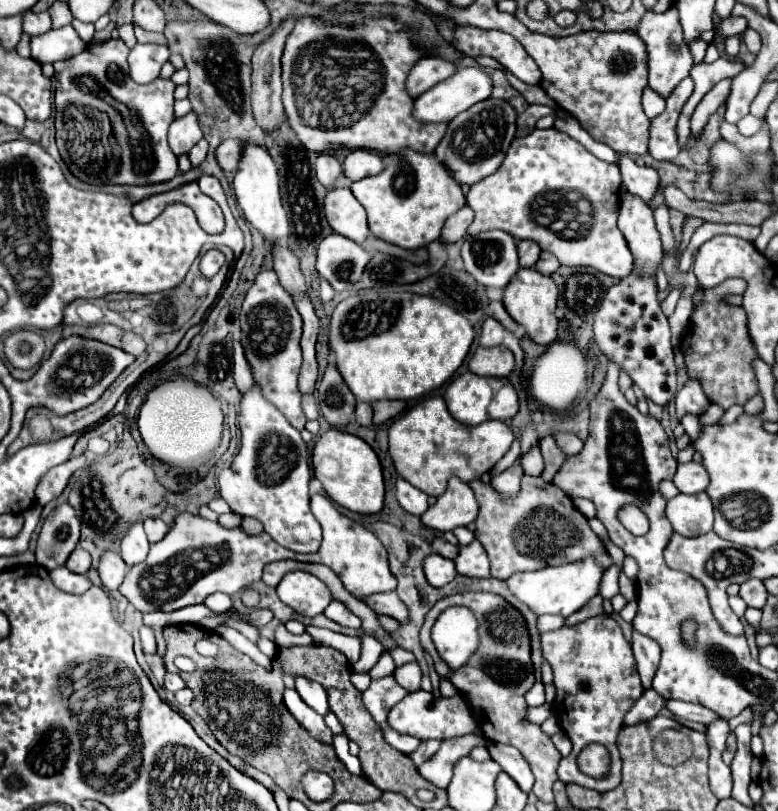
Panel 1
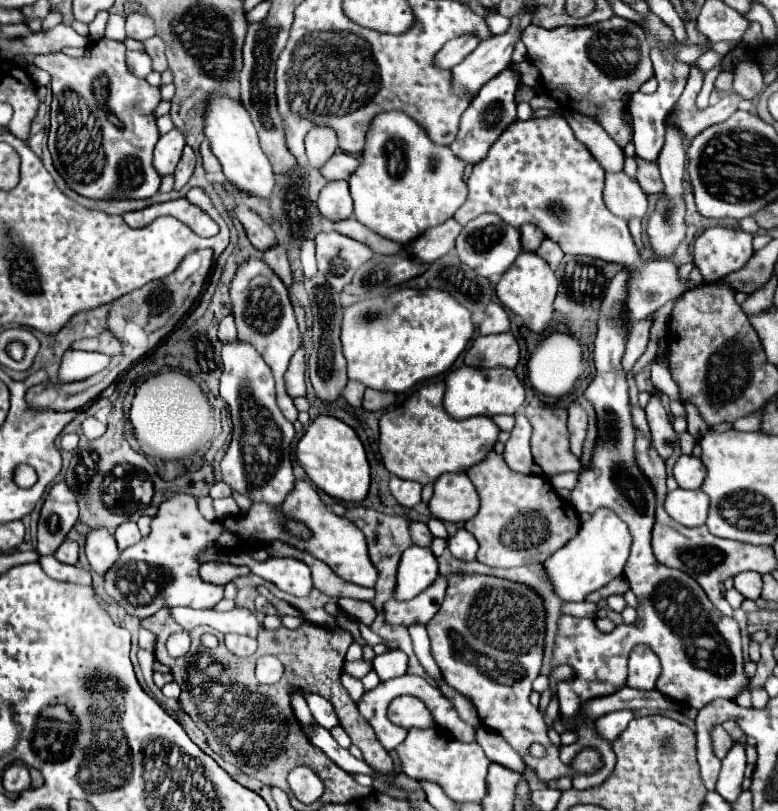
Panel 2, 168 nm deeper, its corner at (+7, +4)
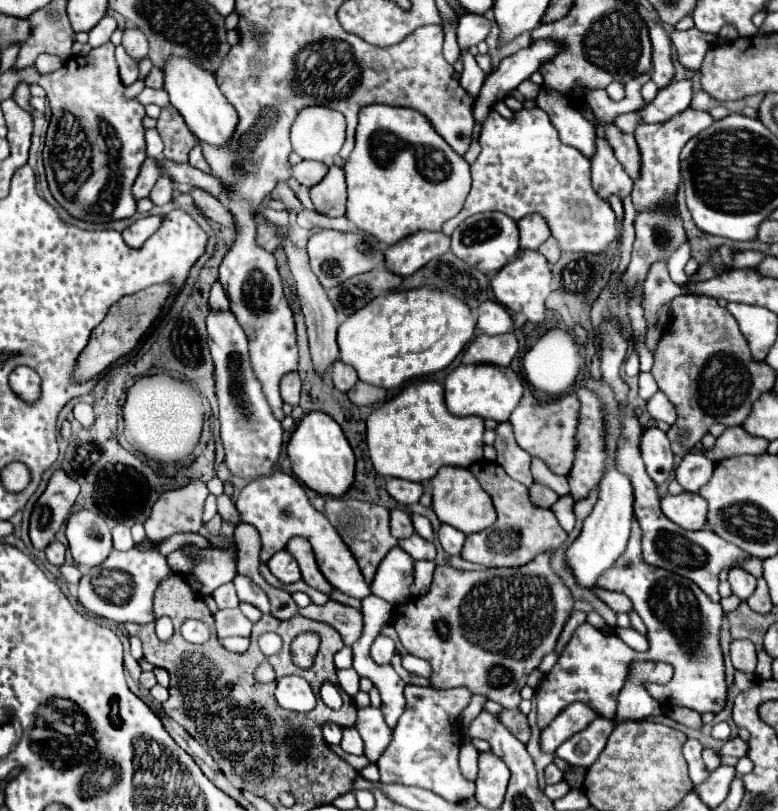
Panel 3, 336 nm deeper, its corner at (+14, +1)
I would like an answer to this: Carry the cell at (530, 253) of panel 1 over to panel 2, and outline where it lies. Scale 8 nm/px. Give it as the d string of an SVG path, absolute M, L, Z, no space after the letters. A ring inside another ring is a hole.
M531 223L521 227L521 245L525 251L535 251L543 239L545 239L545 233L539 227L535 227Z

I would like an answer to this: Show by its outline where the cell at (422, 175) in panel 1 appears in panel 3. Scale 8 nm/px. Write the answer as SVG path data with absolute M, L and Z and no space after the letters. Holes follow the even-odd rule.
M370 104L362 108L356 128L356 146L344 164L348 184L346 218L362 232L374 236L384 244L398 240L418 230L440 230L442 224L462 210L470 192L470 166L458 156L432 124L412 108L394 108L386 104Z

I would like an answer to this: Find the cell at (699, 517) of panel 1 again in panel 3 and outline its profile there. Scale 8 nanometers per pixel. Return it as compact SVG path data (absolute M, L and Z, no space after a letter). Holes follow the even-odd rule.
M682 492L678 496L662 498L662 512L684 530L702 530L706 524L708 504L700 494Z

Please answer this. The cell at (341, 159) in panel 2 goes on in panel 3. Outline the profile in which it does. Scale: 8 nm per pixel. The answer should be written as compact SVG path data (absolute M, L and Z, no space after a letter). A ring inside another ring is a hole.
M300 162L298 166L292 166L292 176L304 186L314 186L326 176L326 168L328 164L322 162Z

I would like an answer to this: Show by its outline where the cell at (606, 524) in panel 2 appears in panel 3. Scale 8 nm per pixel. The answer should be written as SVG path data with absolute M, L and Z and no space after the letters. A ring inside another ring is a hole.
M610 468L600 482L600 496L594 510L584 520L578 538L566 550L566 566L582 588L594 588L598 578L608 568L612 568L618 556L622 556L622 552L626 550L626 544L630 538L632 502L634 502L634 496L632 496L630 480L624 474L620 474L616 468Z

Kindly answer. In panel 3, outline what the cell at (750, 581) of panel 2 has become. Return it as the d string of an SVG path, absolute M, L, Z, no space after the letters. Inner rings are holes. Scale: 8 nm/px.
M732 568L728 572L728 582L732 586L732 592L740 598L740 600L748 600L752 596L752 592L756 590L756 578L752 574L748 574L742 568Z

